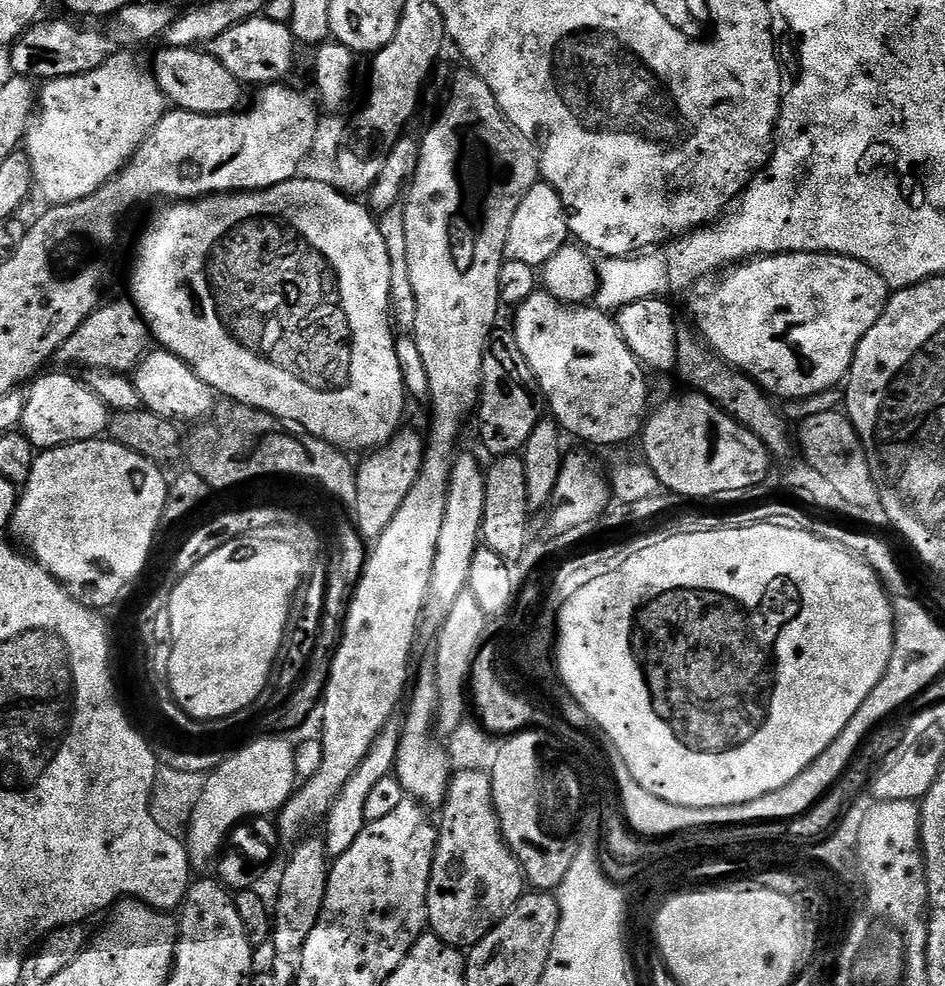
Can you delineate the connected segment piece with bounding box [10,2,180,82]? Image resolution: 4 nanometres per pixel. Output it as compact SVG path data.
M132 2L116 14L110 32L94 28L80 28L62 20L50 22L42 20L31 26L11 45L13 68L11 71L17 76L31 77L36 82L47 82L67 76L81 76L90 70L98 70L98 66L102 66L110 57L116 55L120 48L118 42L122 40L148 42L154 38L159 39L179 15L179 9L175 9L166 2L142 2L140 4Z

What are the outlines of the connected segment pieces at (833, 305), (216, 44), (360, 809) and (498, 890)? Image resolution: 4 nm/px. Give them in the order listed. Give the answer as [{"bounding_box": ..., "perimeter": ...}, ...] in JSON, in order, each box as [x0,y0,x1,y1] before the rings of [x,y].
[{"bounding_box":[692,252,890,400],"perimeter":[[[778,252],[770,256],[757,256],[729,267],[721,276],[724,277],[717,282],[713,292],[708,292],[705,296],[696,296],[692,300],[692,320],[700,327],[699,335],[703,343],[733,368],[751,376],[765,393],[773,397],[781,396],[784,400],[804,400],[807,396],[830,391],[839,380],[841,383],[852,370],[852,359],[856,356],[860,339],[872,329],[874,322],[878,322],[878,318],[888,305],[890,295],[888,283],[873,268],[866,266],[866,262],[849,256],[833,256],[830,252]]]},{"bounding_box":[210,14,298,86],"perimeter":[[[261,14],[252,16],[249,20],[243,20],[241,24],[236,24],[233,28],[226,29],[217,40],[212,41],[210,51],[218,62],[226,66],[226,70],[230,70],[240,80],[241,85],[267,86],[289,79],[287,76],[291,74],[292,67],[296,64],[296,47],[298,47],[298,41],[288,24],[271,21],[270,18]]]},{"bounding_box":[322,722,400,858],"perimeter":[[[389,722],[385,725],[376,741],[370,746],[366,758],[362,758],[362,762],[354,770],[354,774],[348,779],[346,786],[342,786],[338,798],[330,806],[328,815],[322,824],[324,827],[322,839],[329,857],[335,858],[346,854],[346,850],[350,850],[350,846],[354,846],[358,834],[362,834],[365,824],[369,823],[365,814],[366,797],[370,794],[370,790],[374,790],[374,786],[378,786],[378,782],[382,782],[382,778],[393,775],[400,745],[400,729],[399,723]]]},{"bounding_box":[428,771,526,950],"perimeter":[[[457,771],[449,779],[448,796],[440,814],[436,857],[428,883],[428,928],[453,948],[468,950],[519,902],[526,892],[526,881],[516,855],[508,849],[500,833],[500,823],[492,805],[492,778],[487,771]]]}]

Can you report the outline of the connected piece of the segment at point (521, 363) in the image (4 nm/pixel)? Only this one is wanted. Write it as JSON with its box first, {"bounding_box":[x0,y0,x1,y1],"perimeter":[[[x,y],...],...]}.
{"bounding_box":[478,331,542,457],"perimeter":[[[497,331],[484,351],[478,416],[479,412],[480,440],[493,457],[519,453],[534,432],[534,426],[542,419],[542,400],[536,379],[526,358],[522,358],[522,350],[518,350],[518,342],[511,331]]]}

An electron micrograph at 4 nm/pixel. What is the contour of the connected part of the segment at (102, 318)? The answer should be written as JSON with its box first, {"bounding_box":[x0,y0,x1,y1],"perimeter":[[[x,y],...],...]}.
{"bounding_box":[58,303,150,373],"perimeter":[[[127,303],[106,304],[85,316],[78,328],[66,338],[58,353],[59,359],[68,364],[81,364],[84,370],[105,368],[111,372],[131,373],[149,351],[150,333]]]}

